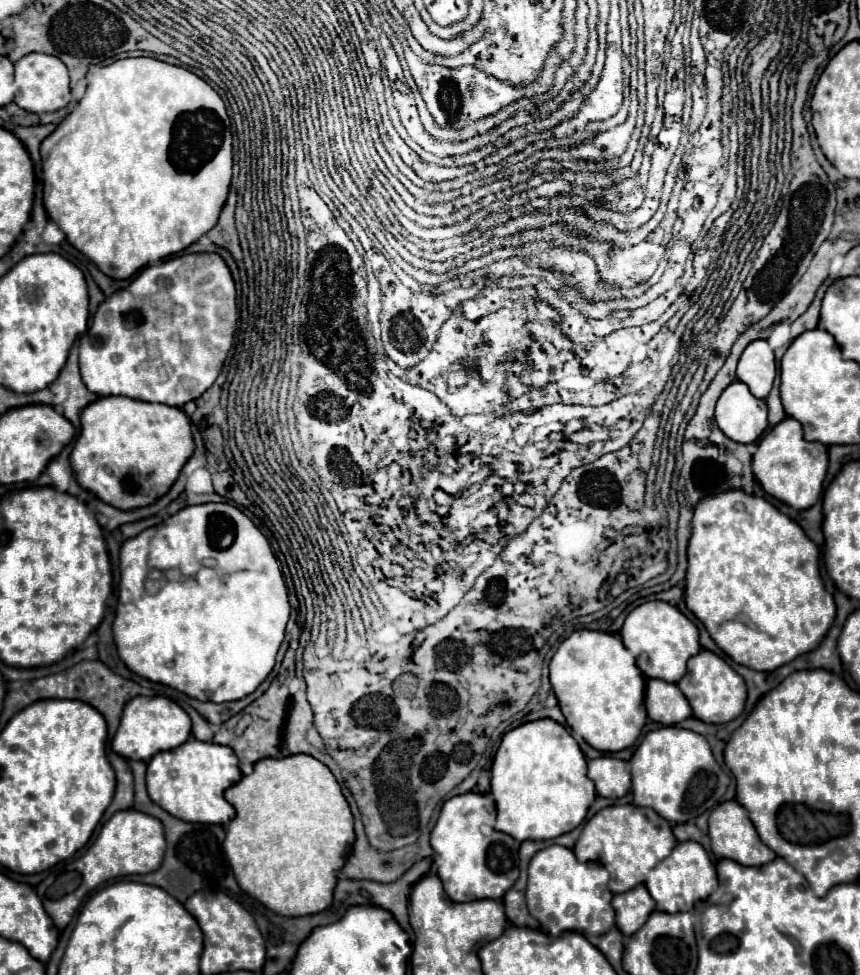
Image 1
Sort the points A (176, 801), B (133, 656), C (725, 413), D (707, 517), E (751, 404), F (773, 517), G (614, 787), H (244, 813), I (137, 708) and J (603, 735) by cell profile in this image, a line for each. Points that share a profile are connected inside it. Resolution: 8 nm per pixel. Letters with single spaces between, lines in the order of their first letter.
A
B
C E
D F
G
H
I
J

